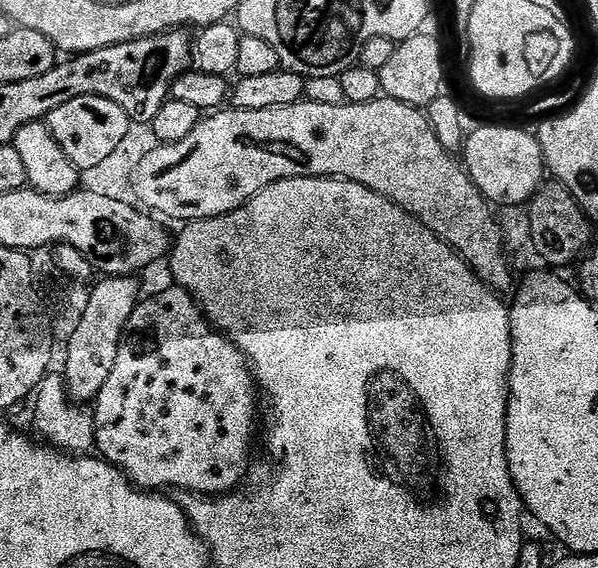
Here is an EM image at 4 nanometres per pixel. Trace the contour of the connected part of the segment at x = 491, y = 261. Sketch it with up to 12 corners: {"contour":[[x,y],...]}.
{"contour":[[379,97],[207,114],[140,166],[151,208],[232,213],[347,179],[491,291],[495,208],[419,108]]}

